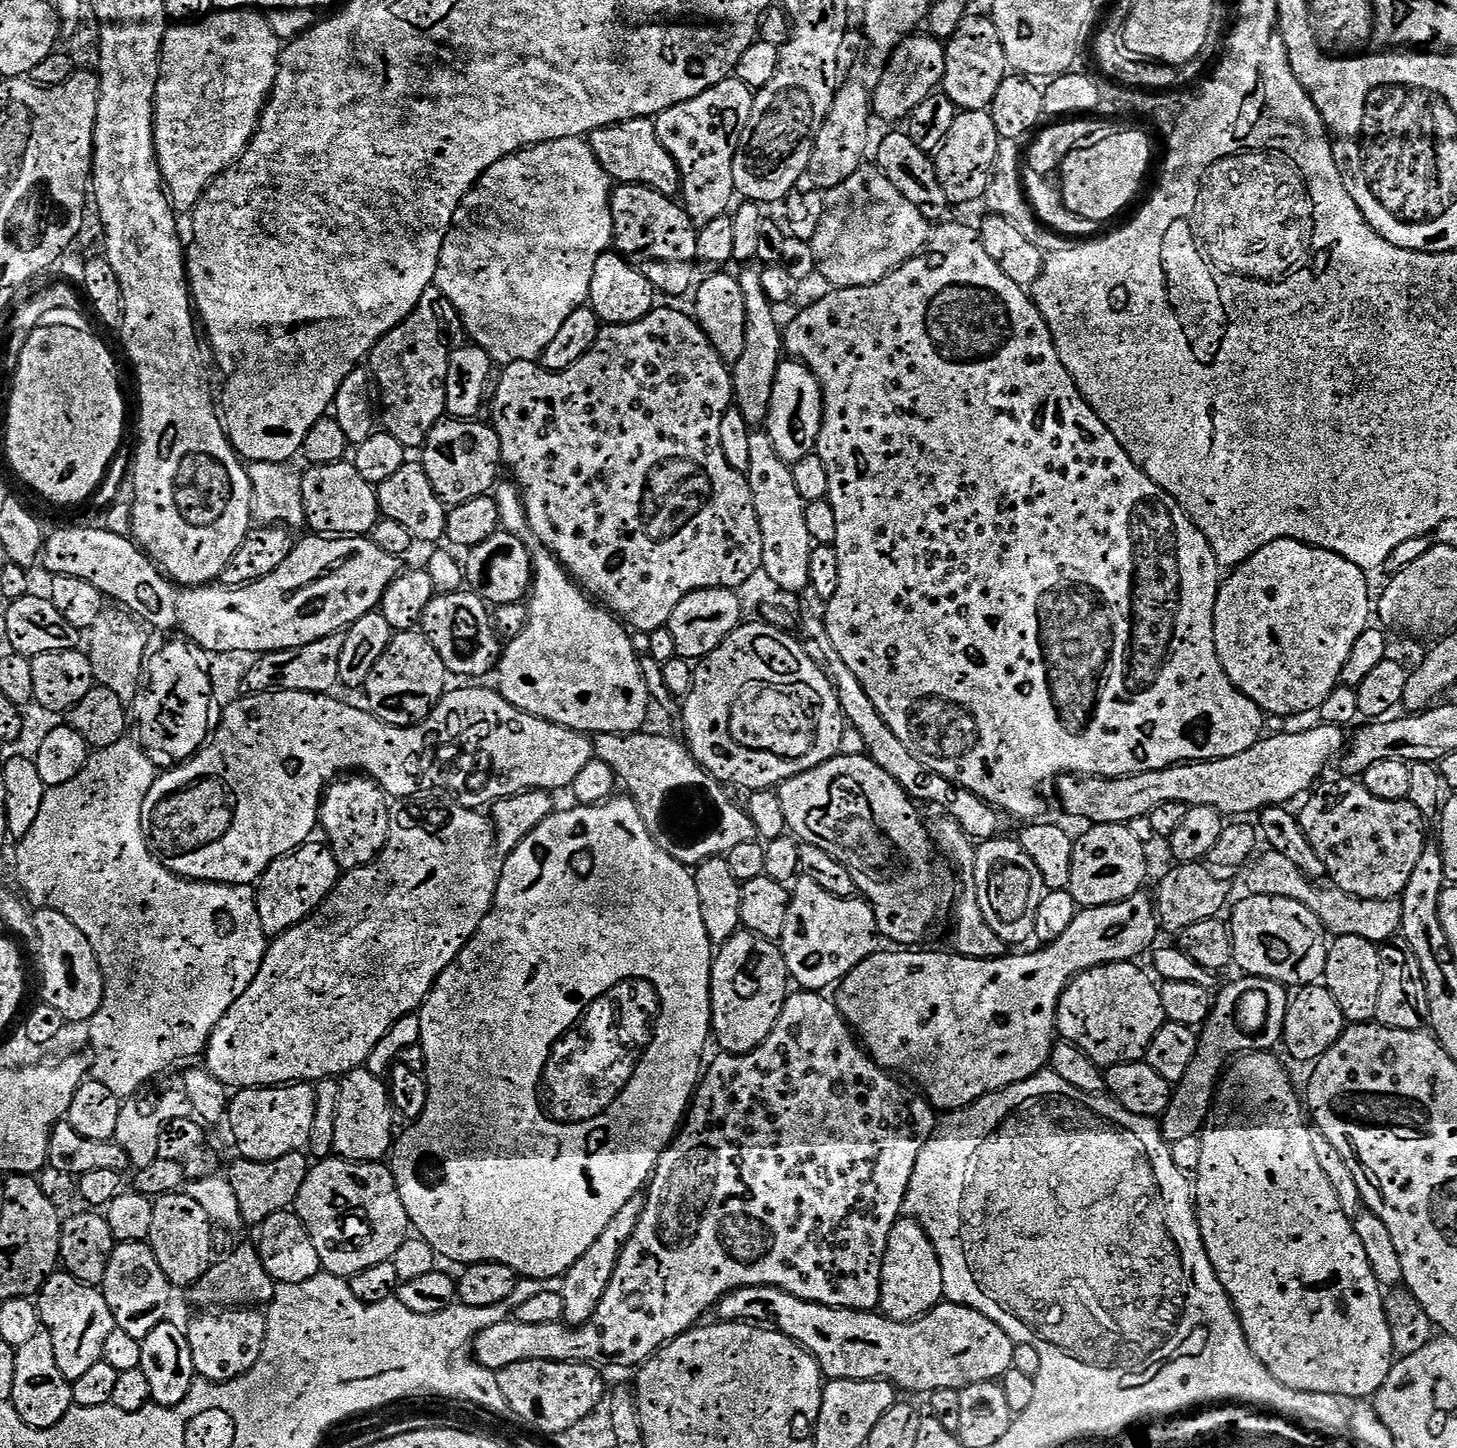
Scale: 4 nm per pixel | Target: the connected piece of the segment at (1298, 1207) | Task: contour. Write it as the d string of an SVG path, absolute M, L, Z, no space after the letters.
M1254 1052L1241 1055L1237 1060L1240 1061L1227 1069L1226 1079L1219 1085L1218 1095L1210 1109L1206 1127L1199 1135L1202 1142L1202 1162L1198 1162L1198 1170L1194 1173L1194 1203L1196 1220L1200 1223L1200 1237L1208 1260L1212 1263L1225 1294L1232 1301L1240 1329L1248 1340L1250 1350L1279 1383L1294 1390L1318 1390L1319 1393L1332 1394L1337 1398L1375 1397L1380 1391L1380 1385L1384 1383L1386 1369L1390 1364L1388 1356L1393 1355L1392 1339L1384 1313L1382 1285L1372 1273L1372 1267L1366 1258L1366 1250L1362 1250L1362 1242L1358 1242L1358 1234L1354 1234L1349 1213L1344 1213L1347 1212L1345 1205L1341 1204L1334 1186L1330 1186L1330 1178L1322 1174L1322 1166L1318 1166L1318 1161L1314 1158L1314 1149L1310 1147L1309 1125L1306 1120L1304 1124L1303 1118L1300 1117L1301 1101L1300 1104L1296 1101L1296 1092L1292 1089L1279 1058L1272 1052Z

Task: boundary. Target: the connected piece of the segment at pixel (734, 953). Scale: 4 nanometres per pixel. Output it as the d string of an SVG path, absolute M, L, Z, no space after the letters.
M738 930L724 944L719 945L712 961L712 1032L714 1040L728 1054L753 1052L770 1034L789 991L789 977L784 967L784 953L779 943L755 936L747 930Z

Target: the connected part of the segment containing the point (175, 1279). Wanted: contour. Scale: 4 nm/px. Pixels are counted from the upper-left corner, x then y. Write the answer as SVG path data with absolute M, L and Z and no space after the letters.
M184 1190L155 1197L152 1210L154 1218L150 1221L150 1234L146 1243L152 1249L158 1266L162 1266L162 1274L166 1274L168 1281L177 1289L187 1289L189 1284L201 1280L214 1263L212 1219Z

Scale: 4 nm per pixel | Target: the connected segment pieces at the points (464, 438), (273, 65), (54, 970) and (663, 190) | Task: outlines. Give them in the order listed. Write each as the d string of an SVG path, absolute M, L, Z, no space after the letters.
M451 418L441 419L430 430L422 449L422 463L426 470L426 478L430 478L430 486L434 486L434 494L446 506L470 502L470 498L489 495L497 487L496 475L502 472L502 461L500 458L500 439L496 429L491 423L480 424L476 420L454 420Z
M239 8L233 12L217 12L195 21L180 22L169 27L164 34L164 45L160 51L160 78L156 82L156 161L160 164L160 177L164 180L164 187L173 209L180 214L191 213L201 196L208 191L209 184L221 176L227 168L233 167L240 155L248 149L248 143L256 135L256 128L260 125L260 113L263 112L268 97L272 95L272 87L280 69L280 54L282 42L274 34L270 22L259 10Z
M41 908L33 915L36 938L34 947L40 951L40 984L44 987L43 1003L49 1004L69 1025L80 1024L92 1019L102 1006L104 979L98 966L98 958L86 942L86 934L58 910Z
M639 116L611 124L609 128L599 128L592 132L590 143L594 158L598 158L602 170L606 170L608 177L617 185L645 184L663 196L680 196L680 168L674 158L670 158L670 150L662 146L651 119Z

